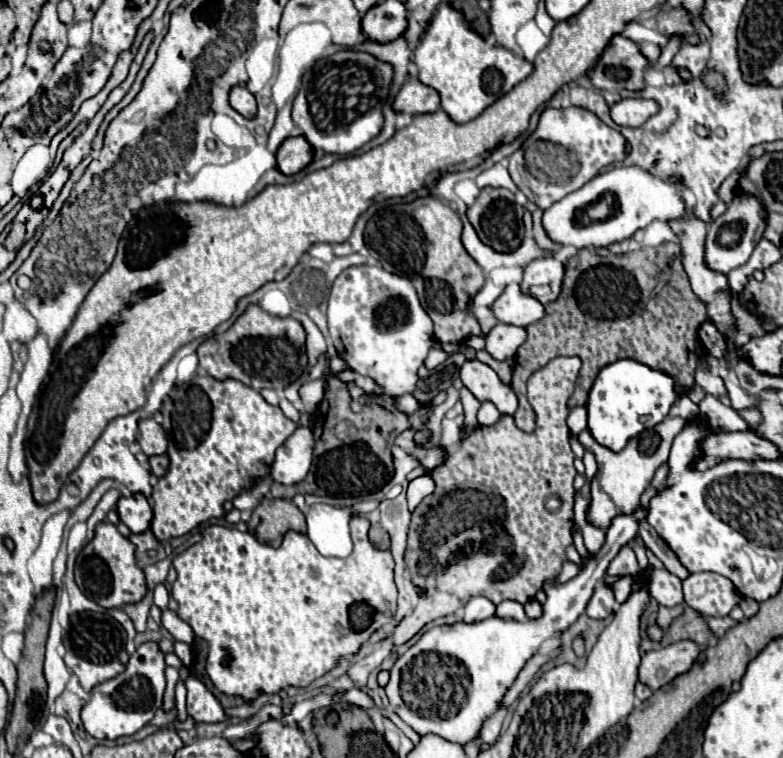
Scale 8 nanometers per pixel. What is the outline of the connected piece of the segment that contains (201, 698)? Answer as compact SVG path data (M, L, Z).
M187 677L187 711L197 723L219 723L225 721L221 703L213 693L195 677Z

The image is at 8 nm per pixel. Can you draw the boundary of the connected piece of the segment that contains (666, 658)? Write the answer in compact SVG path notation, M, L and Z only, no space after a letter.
M679 641L669 647L653 649L641 659L638 668L639 681L655 691L671 683L677 675L687 673L701 651L701 645L697 645L695 641Z

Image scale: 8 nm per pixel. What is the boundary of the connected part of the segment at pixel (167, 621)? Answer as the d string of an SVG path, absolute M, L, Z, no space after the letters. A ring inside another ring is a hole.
M169 609L163 611L163 627L165 627L177 641L193 643L193 639L195 639L193 629L191 629L185 621L181 621L175 611L169 611Z

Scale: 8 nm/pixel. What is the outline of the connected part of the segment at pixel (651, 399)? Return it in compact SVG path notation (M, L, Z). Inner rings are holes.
M621 359L599 371L587 401L587 427L599 445L611 451L621 451L631 437L663 421L675 399L675 381L669 375L653 371L633 359Z

